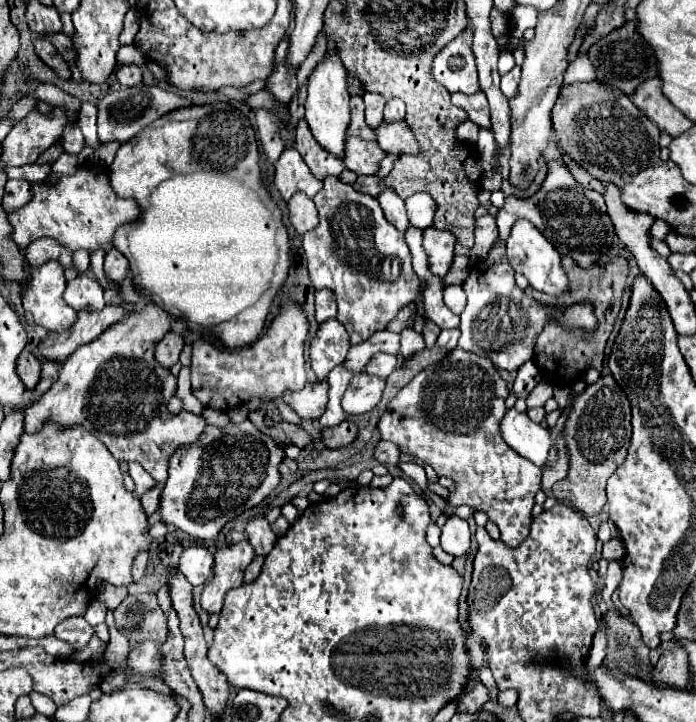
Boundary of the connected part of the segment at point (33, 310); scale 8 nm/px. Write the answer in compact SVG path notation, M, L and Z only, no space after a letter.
M47 261L43 267L29 267L29 271L31 281L27 291L21 295L23 309L33 315L33 321L37 325L61 333L73 325L77 311L63 301L65 275L59 261Z

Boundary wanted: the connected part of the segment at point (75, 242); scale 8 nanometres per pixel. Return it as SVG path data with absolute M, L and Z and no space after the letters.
M99 163L91 167L77 167L73 175L59 177L55 183L41 181L31 185L31 201L19 209L7 213L13 227L11 239L19 249L25 249L31 241L41 237L51 237L69 251L85 249L89 253L101 249L109 253L113 245L113 235L121 225L135 223L141 217L141 207L135 199L119 197L111 183L107 167Z

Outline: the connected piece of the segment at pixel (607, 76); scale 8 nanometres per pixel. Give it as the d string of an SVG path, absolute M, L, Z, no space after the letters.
M629 19L623 27L615 29L607 37L601 37L597 43L593 43L589 47L589 57L597 69L597 79L605 85L613 85L613 87L621 89L625 95L633 95L635 89L643 81L651 79L651 77L659 77L657 55L651 49L651 45L639 35L637 25L639 25L637 19Z

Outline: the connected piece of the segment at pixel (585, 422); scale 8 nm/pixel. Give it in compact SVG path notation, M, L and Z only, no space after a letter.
M601 375L593 385L587 385L585 391L579 393L563 433L569 471L563 481L557 481L553 485L553 495L561 503L567 503L573 509L581 511L585 517L599 515L603 505L607 503L605 483L613 475L617 465L623 463L631 441L631 407L627 395L611 375Z

